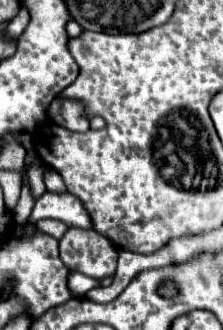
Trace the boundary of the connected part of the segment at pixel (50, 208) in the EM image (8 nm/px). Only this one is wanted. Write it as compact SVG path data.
M46 191L34 205L28 223L36 225L40 219L60 219L70 227L80 227L80 229L92 229L90 217L86 215L86 209L74 195L70 193L50 193Z

